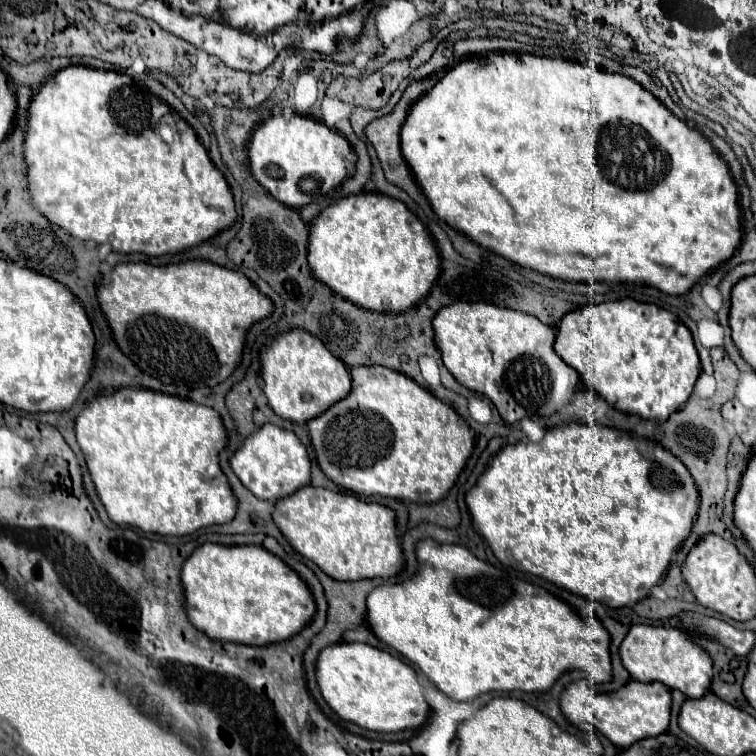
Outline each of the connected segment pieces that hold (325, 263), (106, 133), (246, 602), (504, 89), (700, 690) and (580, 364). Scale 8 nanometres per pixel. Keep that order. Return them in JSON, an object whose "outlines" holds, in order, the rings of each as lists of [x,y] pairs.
{"outlines":[[[[357,193],[325,207],[311,223],[307,259],[311,273],[333,293],[379,313],[403,313],[411,309],[429,293],[439,275],[439,253],[423,223],[401,201],[381,193]]],[[[69,65],[55,75],[47,77],[43,85],[33,93],[31,105],[29,105],[29,117],[27,117],[27,131],[25,131],[25,165],[27,165],[27,179],[29,179],[29,193],[31,199],[37,203],[41,213],[45,215],[47,221],[53,221],[57,227],[63,227],[71,237],[81,239],[81,241],[93,241],[93,243],[109,243],[113,251],[117,253],[145,253],[151,257],[159,257],[165,253],[177,253],[187,247],[195,247],[221,229],[227,229],[233,225],[237,213],[233,205],[233,195],[229,191],[227,181],[223,179],[221,171],[213,165],[213,161],[207,157],[207,151],[203,149],[201,141],[197,139],[195,131],[189,129],[189,135],[177,137],[175,140],[163,140],[163,134],[159,135],[159,126],[163,129],[171,128],[173,113],[161,99],[157,99],[143,83],[135,81],[129,75],[115,73],[115,71],[101,71],[101,69],[91,69],[83,65]]],[[[201,545],[183,563],[181,585],[189,623],[211,641],[281,643],[299,633],[315,613],[315,601],[303,579],[259,545]]],[[[487,53],[479,59],[461,61],[411,107],[401,127],[401,153],[439,219],[467,235],[477,245],[553,279],[587,283],[637,282],[653,285],[667,295],[683,295],[709,269],[727,261],[741,243],[743,233],[737,207],[737,187],[731,179],[729,167],[715,153],[711,143],[699,131],[689,129],[633,79],[585,63],[537,57],[531,53]]],[[[633,625],[625,635],[619,657],[623,667],[635,681],[659,681],[669,689],[679,689],[687,697],[699,699],[711,683],[711,659],[685,631],[675,627]]],[[[635,299],[588,304],[567,313],[555,339],[555,353],[617,411],[665,421],[691,395],[701,373],[691,331],[669,311]]]]}

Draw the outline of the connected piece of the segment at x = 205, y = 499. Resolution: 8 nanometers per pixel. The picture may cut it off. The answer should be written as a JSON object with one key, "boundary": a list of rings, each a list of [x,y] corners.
{"boundary":[[[125,387],[125,389],[113,391],[111,395],[101,395],[99,399],[93,399],[85,405],[75,419],[75,437],[77,437],[77,443],[83,451],[83,455],[85,455],[87,469],[91,473],[95,491],[97,491],[103,507],[107,509],[107,515],[113,523],[133,525],[133,527],[139,527],[147,533],[159,533],[159,535],[189,535],[189,533],[201,529],[201,527],[209,527],[209,525],[215,525],[215,523],[227,523],[235,517],[237,501],[235,501],[235,495],[233,495],[233,491],[227,483],[227,477],[221,473],[221,467],[219,467],[219,461],[217,461],[217,455],[225,445],[225,429],[223,429],[219,415],[209,407],[197,405],[193,401],[179,399],[179,397],[173,397],[173,395],[157,393],[157,391],[151,391],[151,389]]]}

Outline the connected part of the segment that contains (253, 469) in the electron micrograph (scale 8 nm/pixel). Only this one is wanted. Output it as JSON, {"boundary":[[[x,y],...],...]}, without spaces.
{"boundary":[[[265,423],[263,427],[257,427],[251,435],[247,435],[241,447],[231,455],[229,465],[233,473],[241,479],[241,483],[255,497],[265,501],[277,501],[285,495],[291,495],[293,491],[309,483],[311,473],[309,455],[299,437],[293,431],[281,429],[271,423]]]}

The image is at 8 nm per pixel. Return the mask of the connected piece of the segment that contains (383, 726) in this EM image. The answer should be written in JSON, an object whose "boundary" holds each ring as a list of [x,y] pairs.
{"boundary":[[[335,643],[319,653],[315,665],[319,691],[327,705],[343,719],[369,731],[415,729],[427,721],[429,705],[415,671],[387,651],[365,643]]]}

